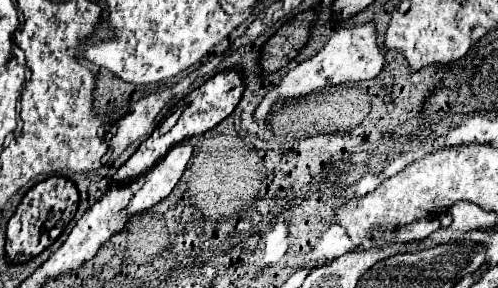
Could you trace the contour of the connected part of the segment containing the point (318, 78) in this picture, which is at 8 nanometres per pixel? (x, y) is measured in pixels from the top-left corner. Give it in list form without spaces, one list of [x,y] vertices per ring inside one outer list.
[[[368,21],[364,25],[354,25],[354,27],[344,27],[334,31],[334,35],[328,39],[328,43],[324,45],[324,49],[314,55],[312,59],[296,65],[278,87],[274,87],[264,101],[260,103],[260,107],[256,109],[256,119],[266,119],[272,105],[280,103],[284,99],[296,99],[296,97],[304,97],[312,91],[320,91],[324,87],[330,85],[338,85],[338,83],[346,83],[346,81],[362,81],[362,79],[374,79],[384,67],[384,49],[378,47],[376,43],[376,23]]]

